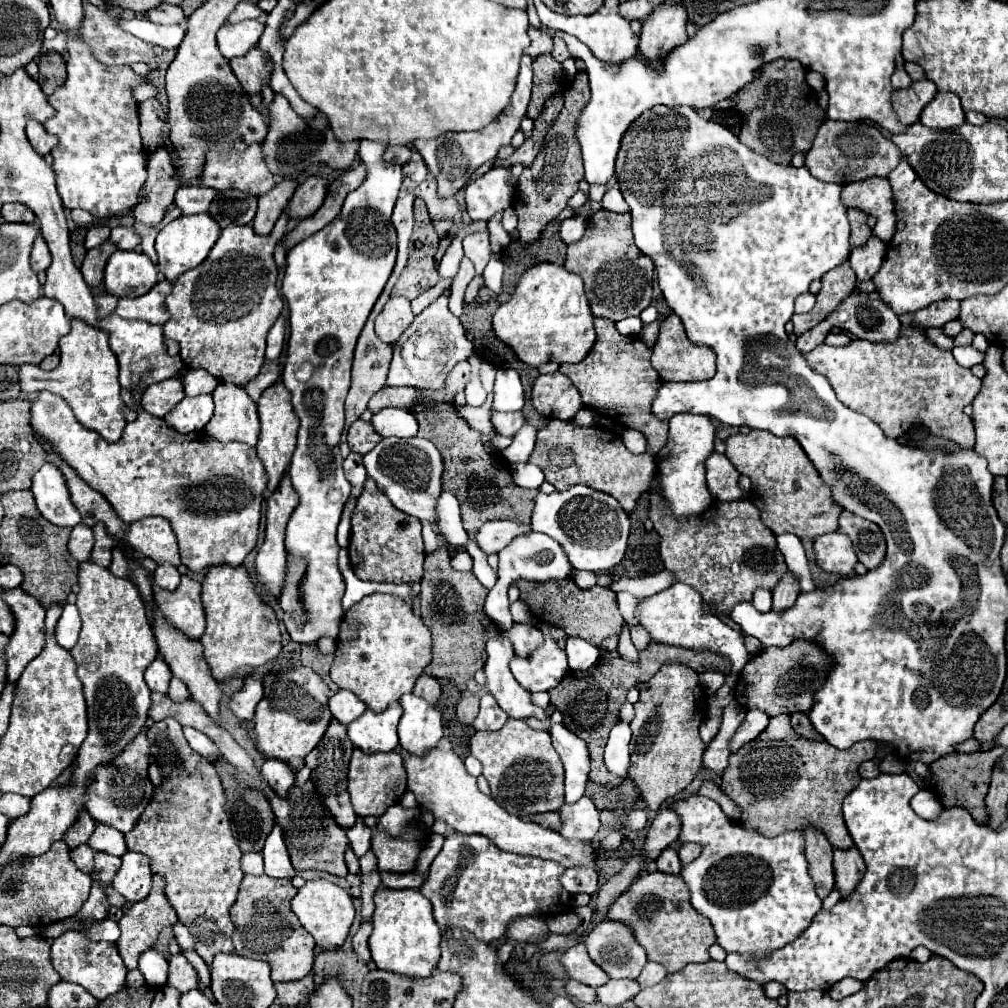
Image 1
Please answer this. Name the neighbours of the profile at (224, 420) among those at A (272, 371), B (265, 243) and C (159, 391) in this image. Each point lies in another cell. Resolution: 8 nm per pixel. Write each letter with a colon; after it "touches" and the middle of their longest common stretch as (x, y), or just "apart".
A: touches (248, 394)
B: touches (232, 382)
C: apart

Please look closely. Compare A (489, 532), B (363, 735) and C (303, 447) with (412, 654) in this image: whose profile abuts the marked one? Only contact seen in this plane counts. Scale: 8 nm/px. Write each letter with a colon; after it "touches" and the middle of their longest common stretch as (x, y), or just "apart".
A: apart
B: touches (384, 709)
C: touches (339, 625)

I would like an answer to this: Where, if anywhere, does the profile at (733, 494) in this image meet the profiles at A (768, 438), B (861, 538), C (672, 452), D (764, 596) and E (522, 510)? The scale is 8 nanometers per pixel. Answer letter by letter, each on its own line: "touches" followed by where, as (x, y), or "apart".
A: touches (732, 463)
B: apart
C: touches (705, 476)
D: apart
E: apart

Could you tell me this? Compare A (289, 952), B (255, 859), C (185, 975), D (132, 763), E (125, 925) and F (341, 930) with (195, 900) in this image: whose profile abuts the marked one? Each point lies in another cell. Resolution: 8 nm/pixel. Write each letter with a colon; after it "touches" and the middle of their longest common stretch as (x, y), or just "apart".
A: touches (229, 914)
B: touches (240, 865)
C: touches (193, 967)
D: touches (143, 812)
E: touches (166, 894)
F: apart

